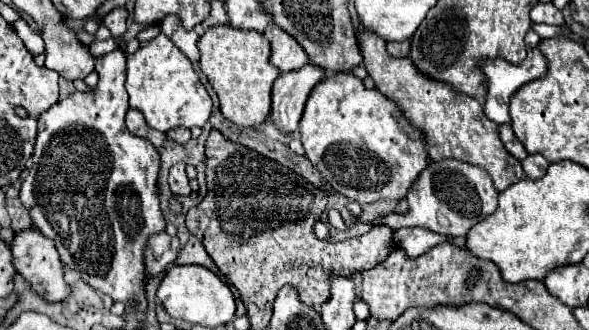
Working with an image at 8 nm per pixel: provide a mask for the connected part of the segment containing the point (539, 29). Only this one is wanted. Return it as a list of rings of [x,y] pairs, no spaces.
[[[533,25],[531,27],[541,39],[547,39],[547,37],[557,37],[561,31],[569,31],[569,27],[549,27],[549,25]]]

